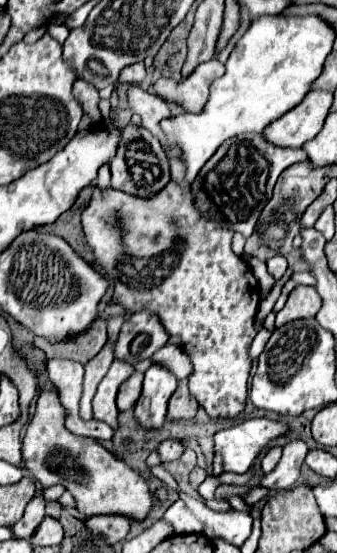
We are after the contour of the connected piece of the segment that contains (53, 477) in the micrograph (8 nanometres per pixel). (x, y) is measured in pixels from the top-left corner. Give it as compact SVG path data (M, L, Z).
M47 390L39 394L37 412L27 428L21 450L25 472L41 484L65 486L75 498L75 508L85 518L97 514L117 514L129 518L131 522L143 522L153 510L155 496L139 472L129 468L123 460L115 458L93 438L81 438L67 432L63 406L57 392Z

